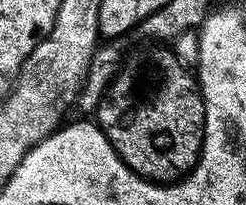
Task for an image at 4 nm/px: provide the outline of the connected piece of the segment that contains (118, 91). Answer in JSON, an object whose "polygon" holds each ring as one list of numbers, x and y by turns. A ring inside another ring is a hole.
{"polygon":[[145,47,138,48,137,53,130,52,124,58,123,64,117,71,117,76,113,79,113,84,107,90,107,99,102,99,95,110,95,124,107,135,107,139,113,144,113,150,118,157,123,159,123,163,133,173,144,177,146,181,154,183,172,183,187,176,193,168,197,166,197,160,203,147,205,138,205,104,201,98,201,90,197,84,196,76,191,72,190,66,184,65,176,58,172,48,168,48,166,53,148,53]]}

